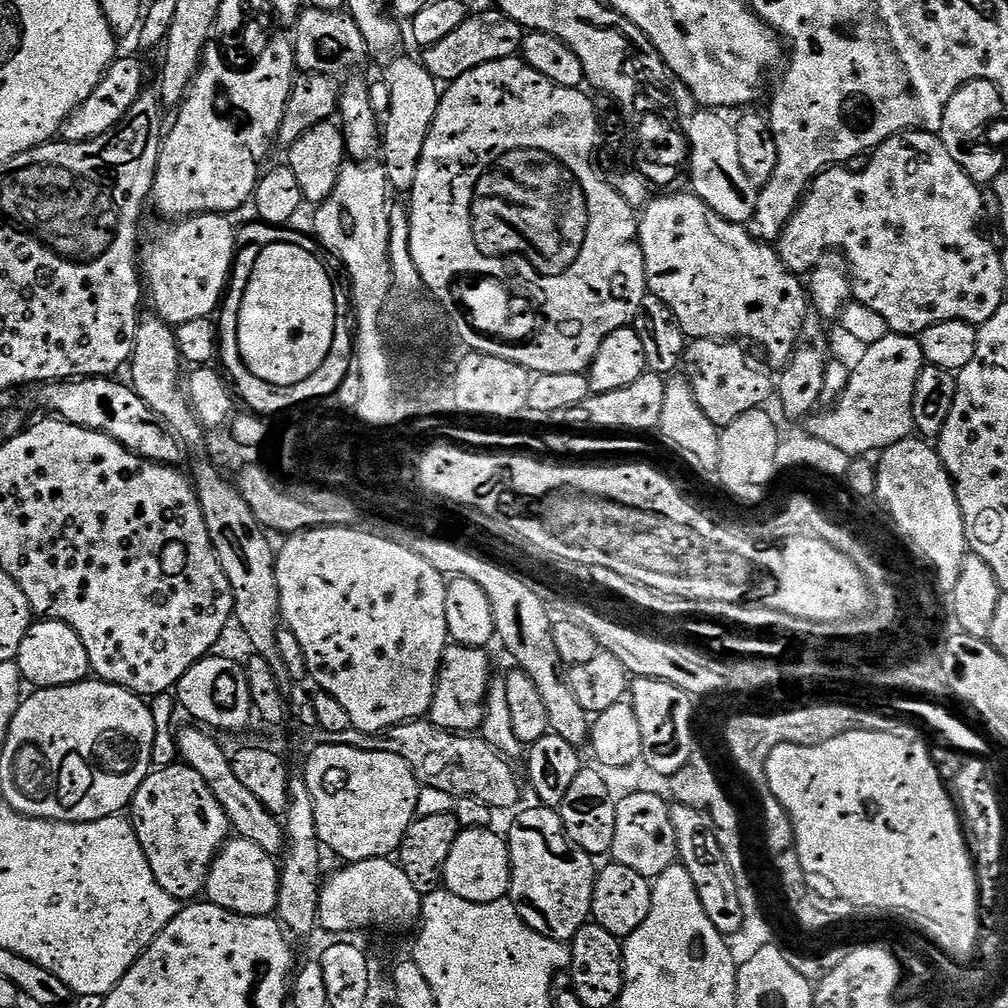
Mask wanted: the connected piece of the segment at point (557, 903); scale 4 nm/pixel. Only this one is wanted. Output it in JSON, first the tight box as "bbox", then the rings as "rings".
{"bbox":[506,807,598,942],"rings":[[[535,807],[517,811],[516,821],[506,831],[512,863],[508,896],[521,918],[538,934],[571,942],[581,926],[589,923],[598,864],[586,850],[570,842],[555,807]]]}

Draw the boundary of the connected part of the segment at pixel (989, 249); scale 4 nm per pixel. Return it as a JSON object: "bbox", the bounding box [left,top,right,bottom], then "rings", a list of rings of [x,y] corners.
{"bbox":[780,132,1006,336],"rings":[[[899,132],[879,144],[867,160],[868,165],[861,172],[851,172],[848,166],[825,168],[809,184],[804,199],[780,235],[780,261],[791,272],[808,274],[826,254],[839,254],[850,269],[855,303],[882,314],[892,334],[916,336],[926,326],[947,320],[984,324],[998,306],[1006,303],[1006,296],[1004,264],[995,246],[976,229],[984,208],[981,185],[968,177],[934,132]]]}

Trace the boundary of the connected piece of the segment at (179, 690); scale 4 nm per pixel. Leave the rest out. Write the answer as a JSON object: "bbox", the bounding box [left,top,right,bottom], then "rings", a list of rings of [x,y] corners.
{"bbox":[174,654,254,732],"rings":[[[209,654],[190,666],[190,670],[186,670],[186,674],[182,674],[176,683],[174,696],[180,699],[181,706],[190,715],[200,716],[201,725],[209,729],[221,728],[224,732],[240,732],[254,720],[248,673],[243,663],[239,664],[228,656],[216,655]]]}

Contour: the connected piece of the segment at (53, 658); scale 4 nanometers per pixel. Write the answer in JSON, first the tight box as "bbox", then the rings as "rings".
{"bbox":[14,619,90,689],"rings":[[[37,619],[26,630],[26,638],[22,638],[22,646],[18,646],[18,654],[14,661],[21,677],[33,685],[33,689],[57,688],[70,686],[90,676],[90,658],[86,654],[86,646],[82,646],[82,638],[66,622],[61,620]]]}

